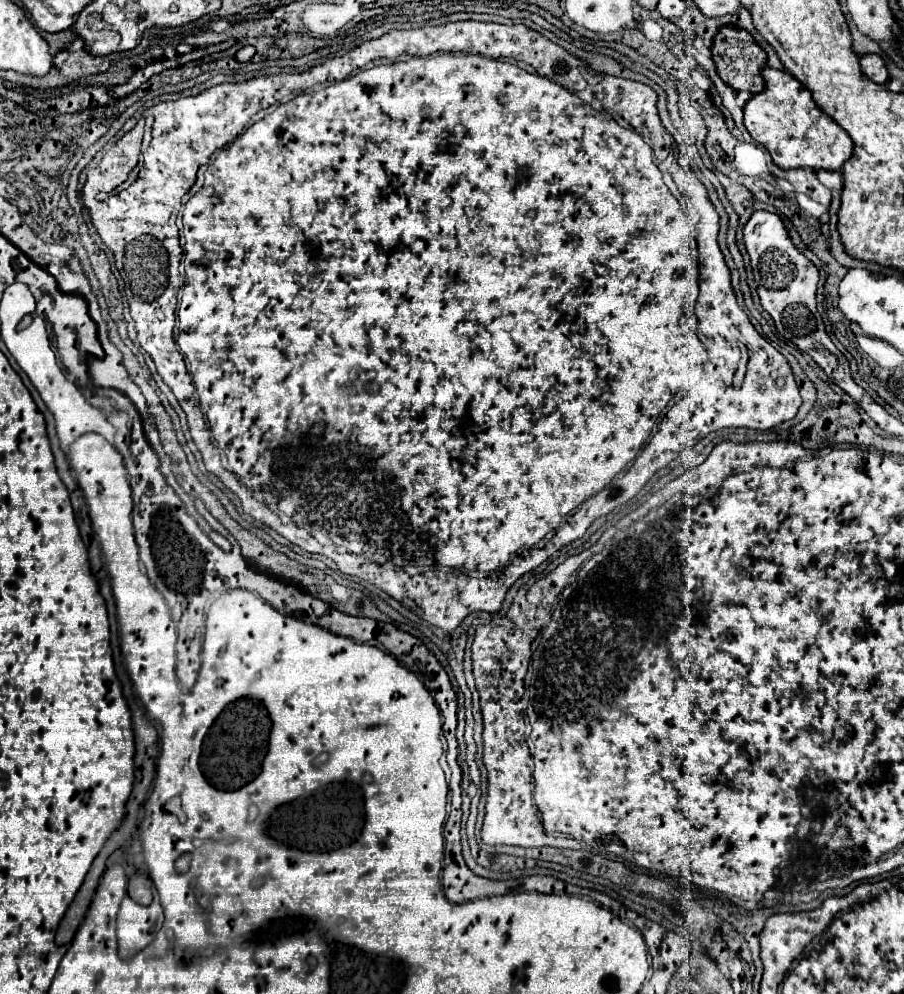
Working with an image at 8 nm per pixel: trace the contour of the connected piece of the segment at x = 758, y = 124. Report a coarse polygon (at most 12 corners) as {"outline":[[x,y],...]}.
{"outline":[[765,67],[743,107],[781,169],[839,171],[841,125],[791,73]]}

